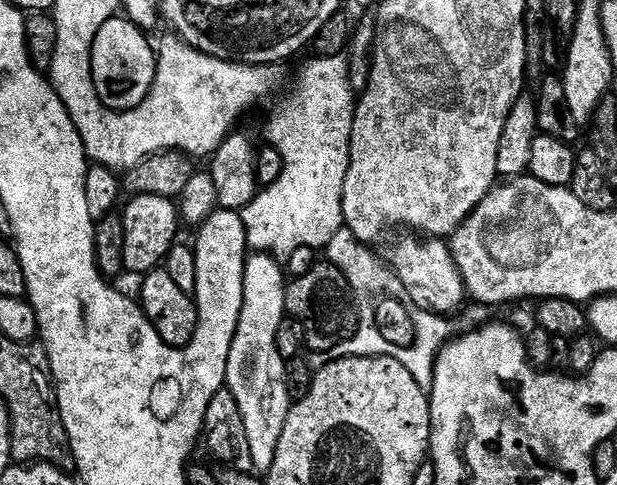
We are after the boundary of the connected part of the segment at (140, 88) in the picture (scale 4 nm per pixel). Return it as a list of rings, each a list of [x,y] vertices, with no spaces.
[[[123,16],[111,18],[101,32],[97,32],[97,40],[91,49],[93,84],[99,99],[111,110],[132,110],[151,97],[157,50],[147,38],[150,37]]]

